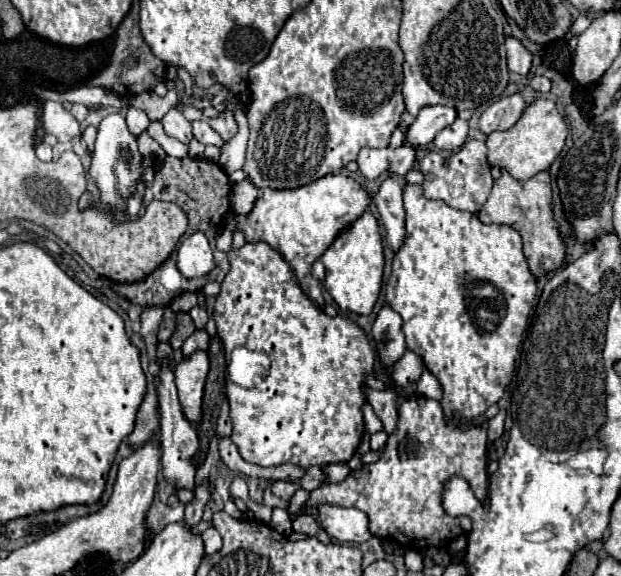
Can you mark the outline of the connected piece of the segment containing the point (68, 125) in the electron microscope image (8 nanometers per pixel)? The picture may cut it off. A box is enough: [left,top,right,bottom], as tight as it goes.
[43,101,81,141]

